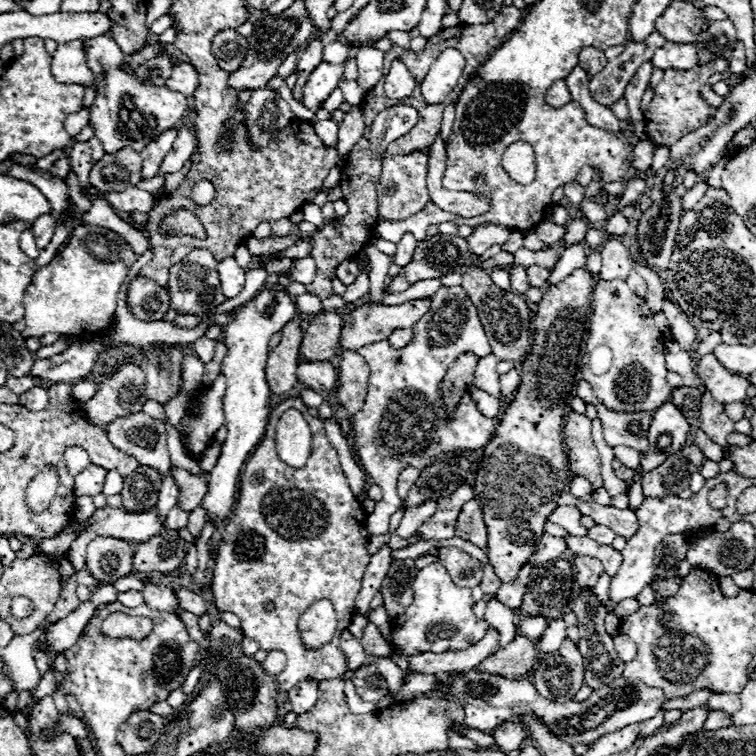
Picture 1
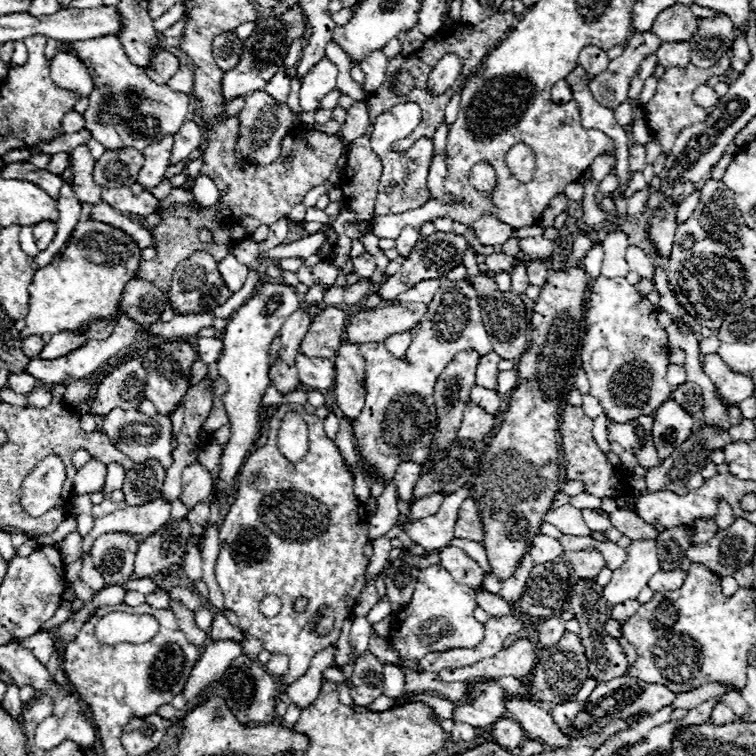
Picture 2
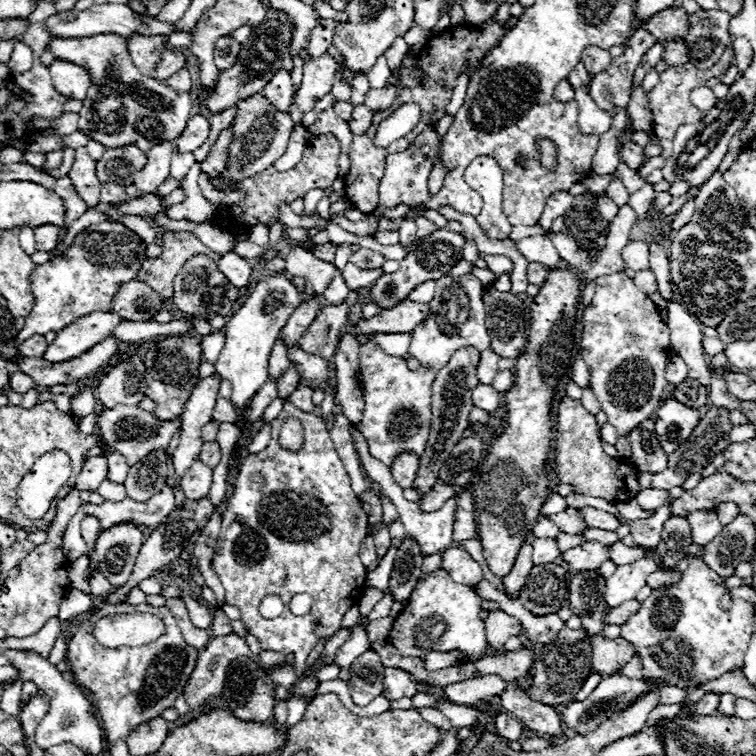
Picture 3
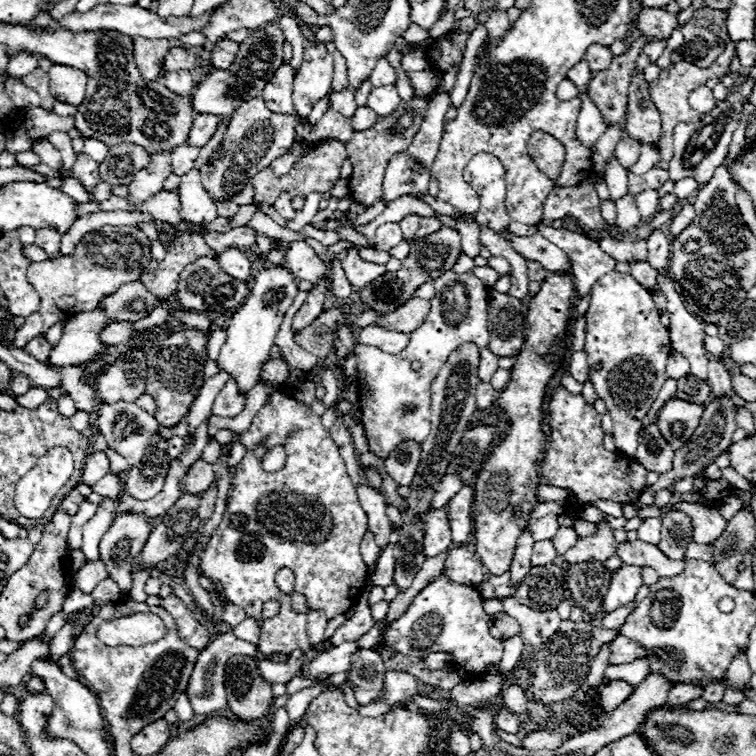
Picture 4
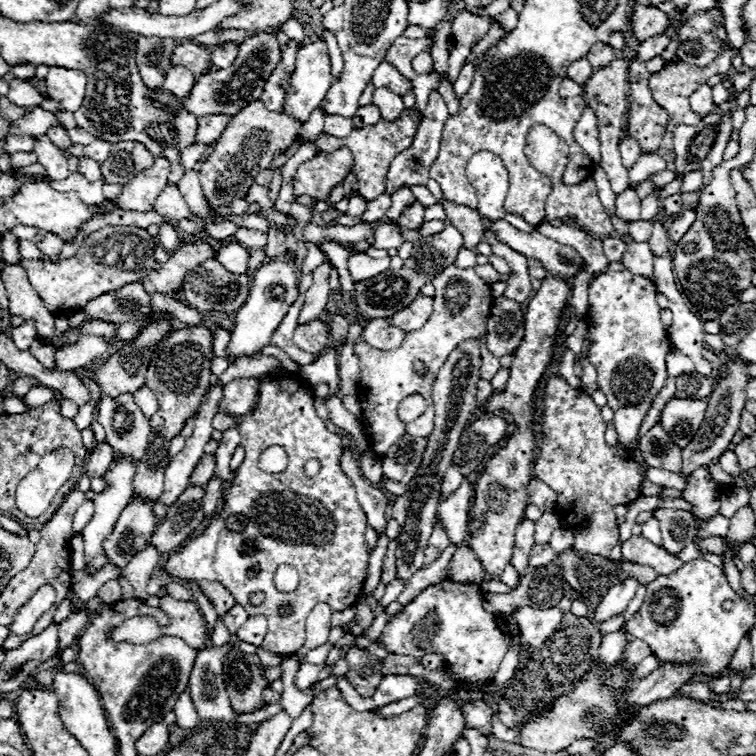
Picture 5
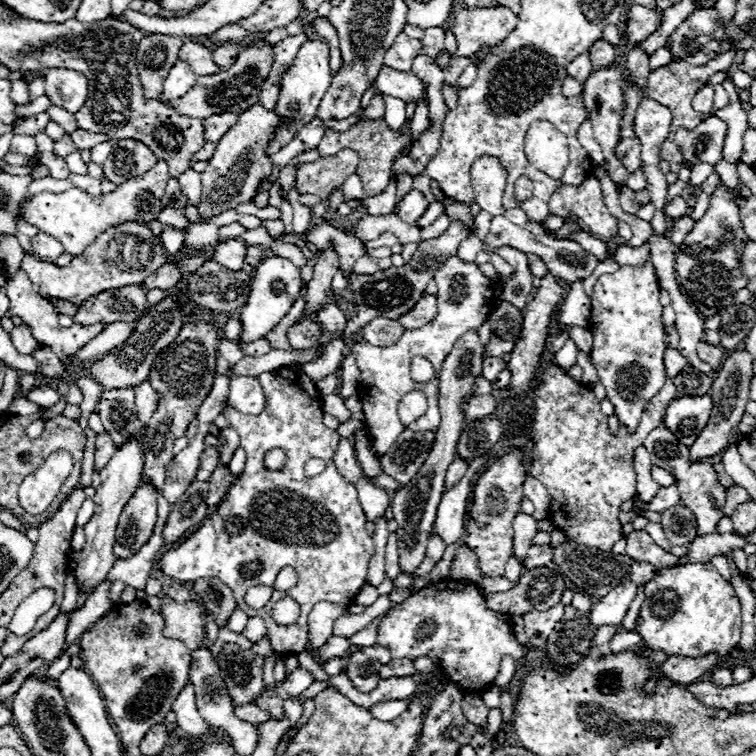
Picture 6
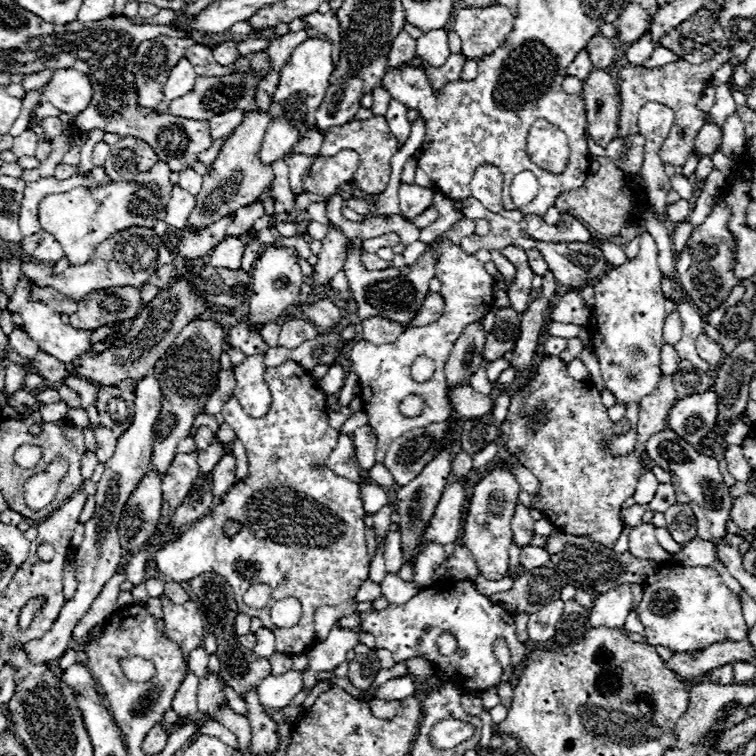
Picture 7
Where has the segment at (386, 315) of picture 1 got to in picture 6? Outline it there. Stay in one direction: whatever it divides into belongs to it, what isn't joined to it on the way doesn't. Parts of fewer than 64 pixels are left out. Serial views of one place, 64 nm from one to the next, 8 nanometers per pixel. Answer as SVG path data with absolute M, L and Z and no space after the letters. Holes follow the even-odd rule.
M424 294L416 302L412 312L408 312L406 316L400 316L398 322L404 324L406 330L416 330L416 328L422 328L424 324L428 324L434 316L436 316L436 296Z

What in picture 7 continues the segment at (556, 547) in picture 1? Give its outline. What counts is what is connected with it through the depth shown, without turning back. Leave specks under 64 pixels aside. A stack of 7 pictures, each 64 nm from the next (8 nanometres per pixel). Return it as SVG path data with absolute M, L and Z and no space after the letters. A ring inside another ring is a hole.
M528 546L528 548L524 548L522 554L520 554L520 564L522 564L522 568L526 568L526 570L534 570L534 568L546 566L548 560L550 560L550 558L548 558L548 552L546 552L546 548L542 548L542 546Z

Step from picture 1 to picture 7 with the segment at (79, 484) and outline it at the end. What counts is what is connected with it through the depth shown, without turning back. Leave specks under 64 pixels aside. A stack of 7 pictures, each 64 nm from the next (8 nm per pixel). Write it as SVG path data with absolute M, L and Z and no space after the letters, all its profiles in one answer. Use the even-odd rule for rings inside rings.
M106 426L96 428L96 430L94 430L94 436L96 436L96 444L98 444L98 448L96 448L96 458L98 458L98 462L104 464L104 462L114 454L114 450L116 450L116 436L114 436L112 430L106 428Z

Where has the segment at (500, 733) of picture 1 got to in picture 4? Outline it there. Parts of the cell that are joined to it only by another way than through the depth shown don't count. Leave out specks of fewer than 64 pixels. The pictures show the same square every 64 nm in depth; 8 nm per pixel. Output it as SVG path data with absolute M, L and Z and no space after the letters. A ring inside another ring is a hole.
M500 708L496 718L494 718L494 724L502 730L502 732L508 732L508 734L516 734L520 730L520 722L518 722L518 716L508 712L508 708Z

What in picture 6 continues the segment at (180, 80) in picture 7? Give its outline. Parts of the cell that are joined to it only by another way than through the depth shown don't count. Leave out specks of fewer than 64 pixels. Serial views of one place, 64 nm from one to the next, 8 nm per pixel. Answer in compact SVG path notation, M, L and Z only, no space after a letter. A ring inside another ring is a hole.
M176 62L166 80L164 80L164 92L162 92L162 100L176 100L180 96L184 96L192 86L196 84L196 74L192 72L192 68L184 62Z

